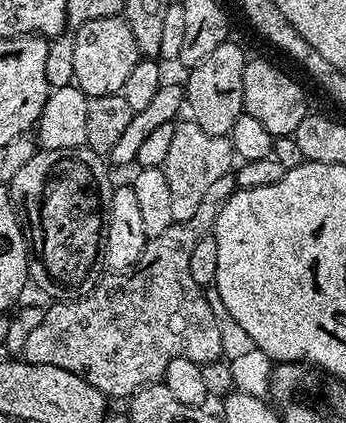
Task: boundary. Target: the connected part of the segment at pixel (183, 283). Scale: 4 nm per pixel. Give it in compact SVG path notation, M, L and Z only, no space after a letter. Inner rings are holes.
M236 174L219 177L219 181L207 188L207 194L191 221L173 223L165 232L159 233L159 237L149 240L139 261L128 271L106 274L90 295L50 302L53 304L45 307L43 321L39 321L23 345L20 354L24 362L59 365L59 369L67 369L67 373L83 377L83 381L95 385L95 389L114 400L124 400L147 385L162 382L167 365L171 365L175 357L187 357L187 361L202 365L218 362L222 358L225 339L221 336L221 323L205 296L208 294L195 281L195 277L191 277L191 253L195 245L199 245L199 241L212 232L223 205L227 205L236 190Z

